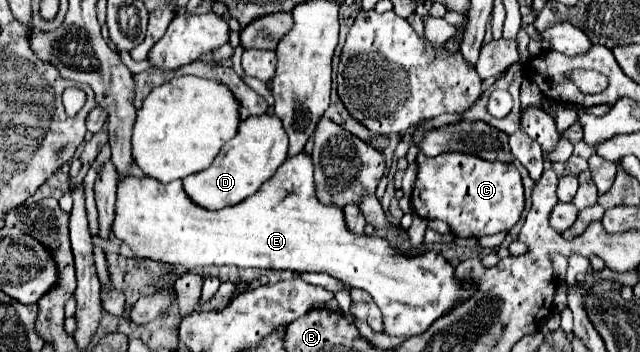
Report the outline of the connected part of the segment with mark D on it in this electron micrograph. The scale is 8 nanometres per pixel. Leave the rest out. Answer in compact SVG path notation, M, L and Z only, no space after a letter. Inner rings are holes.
M275 114L249 116L247 120L241 120L237 136L223 144L221 152L207 170L183 178L183 190L191 200L195 200L195 204L207 210L221 210L225 206L239 204L241 200L255 194L259 186L269 180L285 162L287 146L287 132Z

